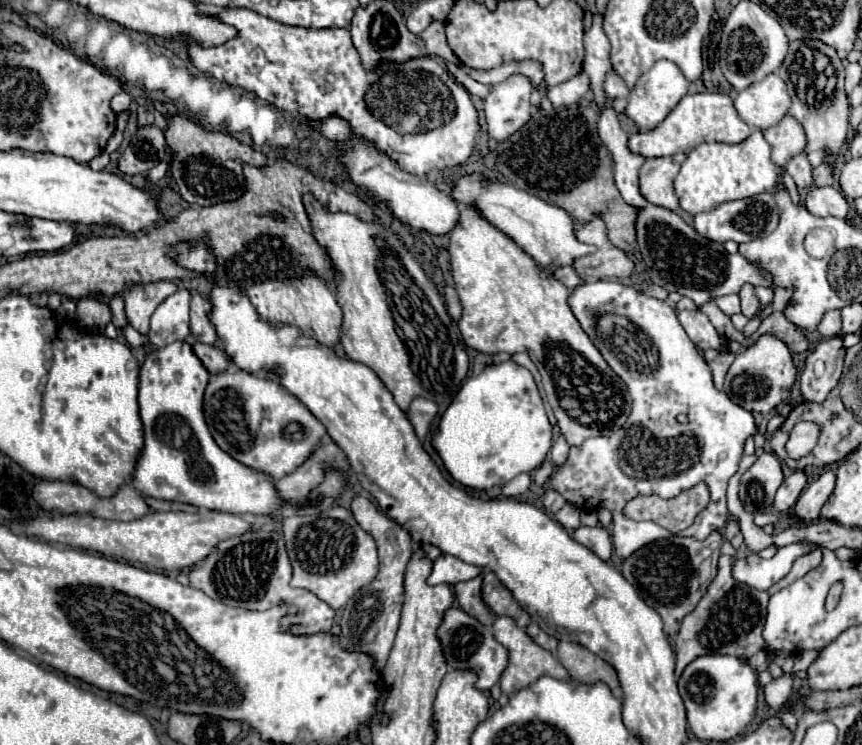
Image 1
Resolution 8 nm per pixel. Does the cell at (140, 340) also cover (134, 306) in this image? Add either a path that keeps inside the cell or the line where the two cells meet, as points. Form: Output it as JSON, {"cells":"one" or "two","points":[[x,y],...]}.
{"cells":"two","points":[[128,324],[131,324],[137,331],[139,331],[139,333],[148,334]]}

